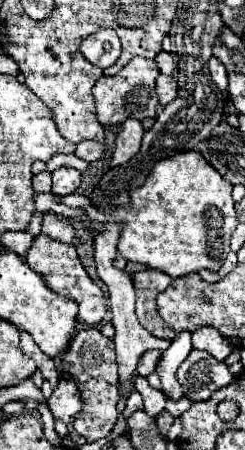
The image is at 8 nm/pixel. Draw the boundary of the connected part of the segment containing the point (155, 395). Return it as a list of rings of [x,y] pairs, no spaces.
[[[138,376],[134,384],[136,384],[138,392],[140,392],[142,398],[144,398],[144,410],[146,410],[146,414],[148,414],[148,416],[160,414],[160,412],[164,410],[164,406],[166,406],[166,396],[164,396],[160,390],[152,388],[152,386],[146,382],[146,378],[142,378],[142,376]]]

